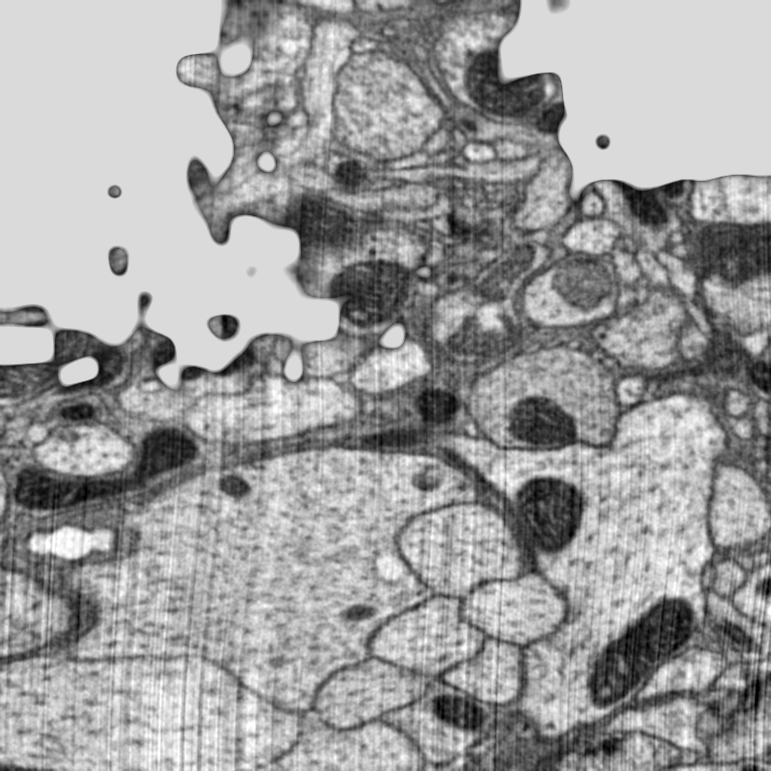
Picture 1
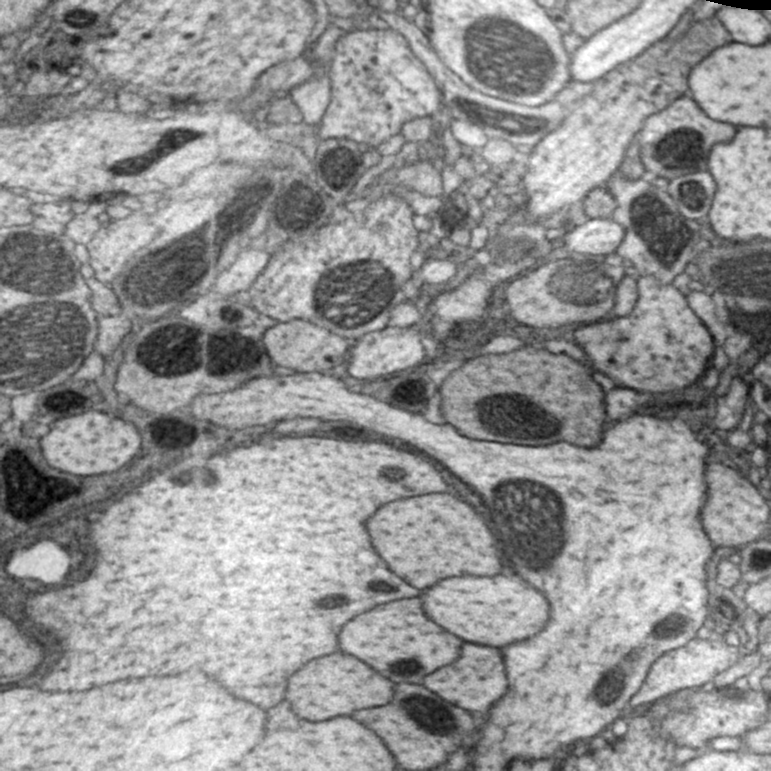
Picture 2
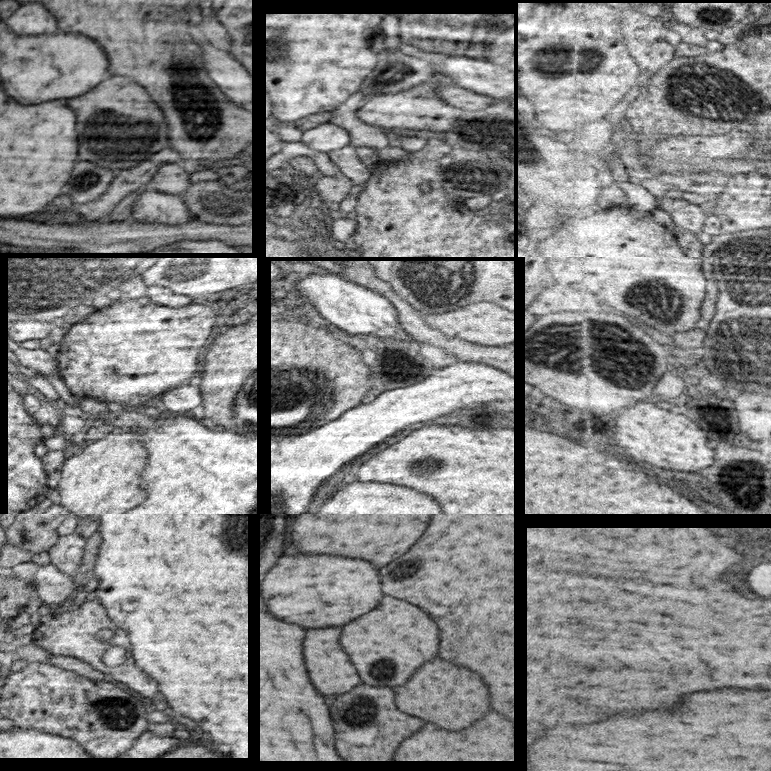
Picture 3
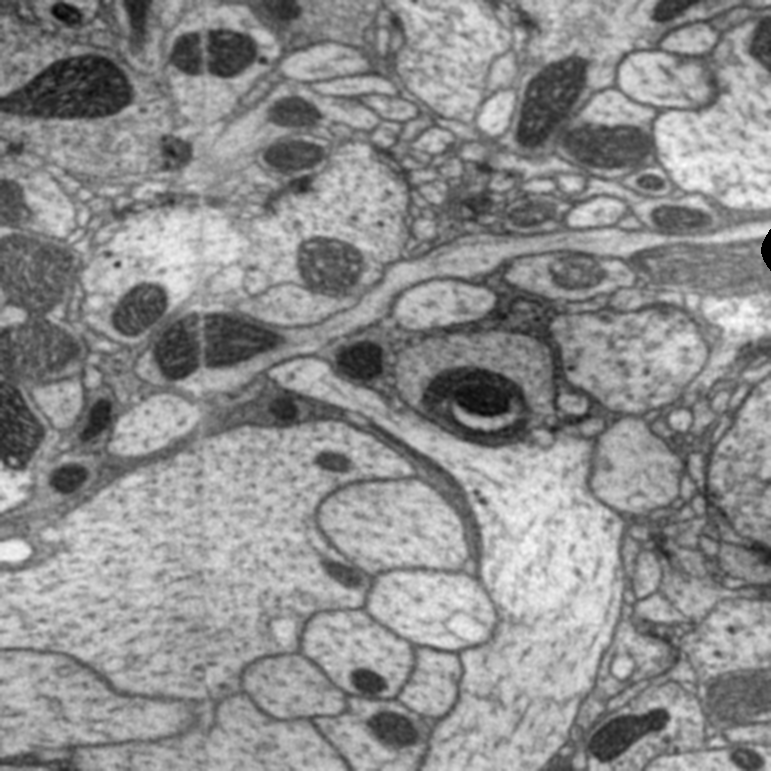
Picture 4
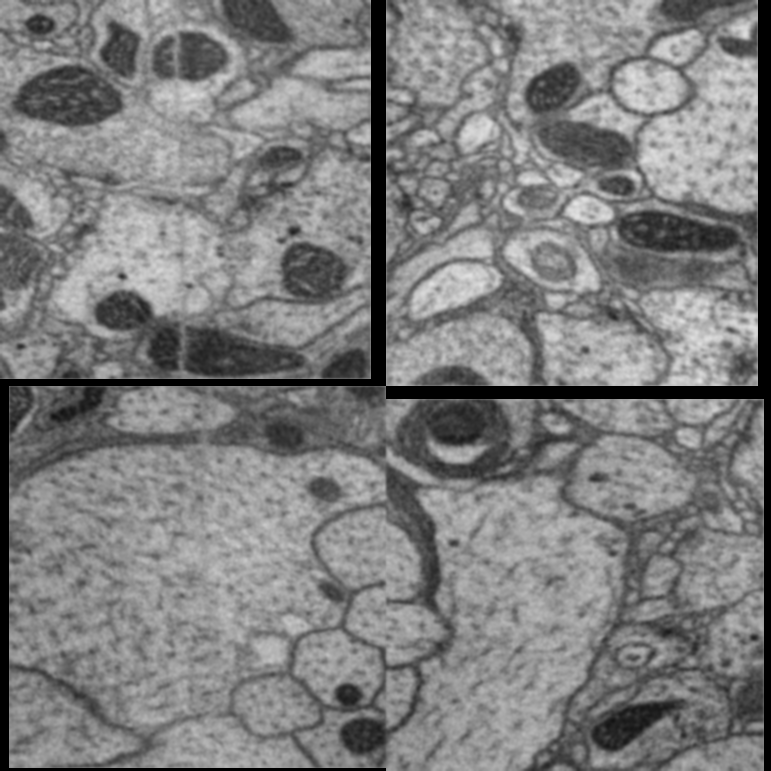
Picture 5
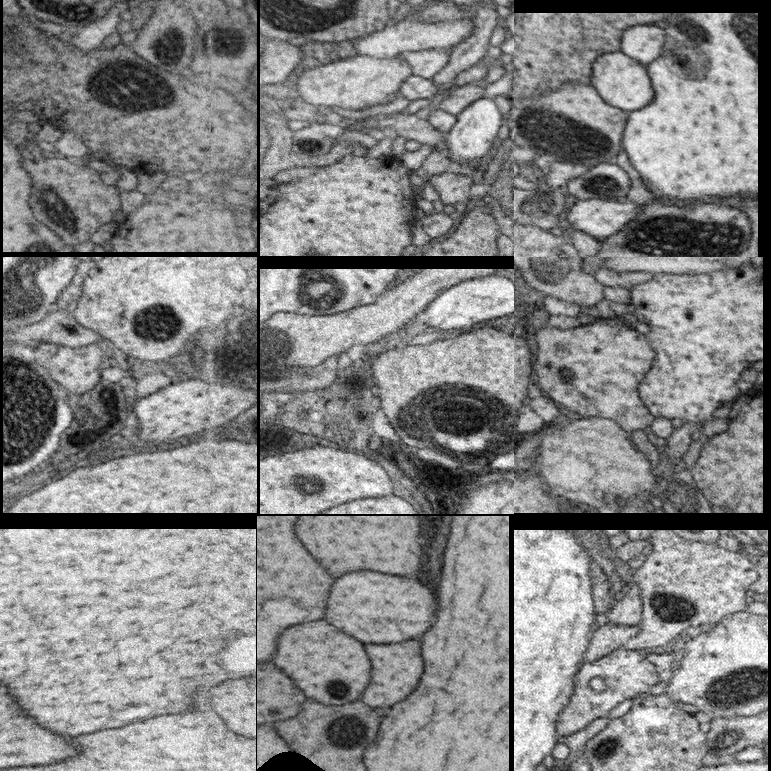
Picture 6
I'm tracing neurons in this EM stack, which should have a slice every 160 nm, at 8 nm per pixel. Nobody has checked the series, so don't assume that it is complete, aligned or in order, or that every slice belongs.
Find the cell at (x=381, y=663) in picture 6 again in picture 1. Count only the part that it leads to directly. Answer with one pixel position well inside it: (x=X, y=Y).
(x=497, y=676)

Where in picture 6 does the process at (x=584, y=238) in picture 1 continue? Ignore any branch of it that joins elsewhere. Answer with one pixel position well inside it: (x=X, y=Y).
(x=604, y=218)

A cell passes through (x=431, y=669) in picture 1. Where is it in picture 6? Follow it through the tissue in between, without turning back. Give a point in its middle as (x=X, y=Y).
(x=332, y=668)

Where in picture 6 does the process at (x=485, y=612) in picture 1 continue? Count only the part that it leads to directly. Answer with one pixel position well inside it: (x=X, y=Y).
(x=378, y=609)

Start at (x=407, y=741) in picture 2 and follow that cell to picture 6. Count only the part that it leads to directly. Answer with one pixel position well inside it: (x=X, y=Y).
(x=334, y=741)

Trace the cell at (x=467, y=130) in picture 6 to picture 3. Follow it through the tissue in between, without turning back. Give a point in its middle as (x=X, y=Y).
(x=225, y=73)

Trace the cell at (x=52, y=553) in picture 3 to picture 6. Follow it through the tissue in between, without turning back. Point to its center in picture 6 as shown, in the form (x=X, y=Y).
(x=629, y=611)

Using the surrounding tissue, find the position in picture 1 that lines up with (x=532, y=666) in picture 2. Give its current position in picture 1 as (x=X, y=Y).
(x=529, y=660)

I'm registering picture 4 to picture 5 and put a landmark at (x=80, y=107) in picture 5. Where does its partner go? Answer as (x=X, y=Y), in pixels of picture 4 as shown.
(x=109, y=100)

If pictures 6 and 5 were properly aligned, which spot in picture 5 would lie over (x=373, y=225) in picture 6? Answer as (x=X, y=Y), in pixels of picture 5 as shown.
(x=354, y=221)

